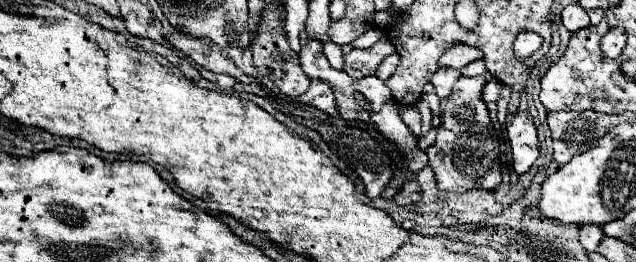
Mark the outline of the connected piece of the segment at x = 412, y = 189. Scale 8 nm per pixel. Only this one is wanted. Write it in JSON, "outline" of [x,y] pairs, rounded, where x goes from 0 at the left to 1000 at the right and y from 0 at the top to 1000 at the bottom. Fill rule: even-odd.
{"outline":[[[645,687],[645,695],[638,695],[635,702],[635,718],[632,718],[632,733],[623,748],[623,771],[626,779],[651,779],[651,771],[657,771],[660,763],[660,710],[651,695],[651,687]]]}

